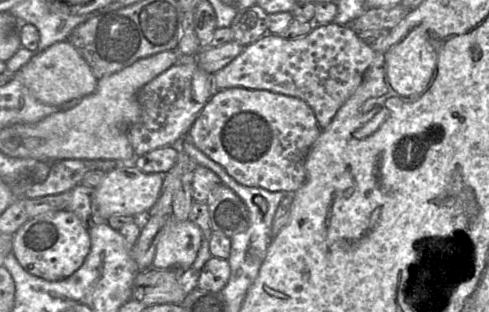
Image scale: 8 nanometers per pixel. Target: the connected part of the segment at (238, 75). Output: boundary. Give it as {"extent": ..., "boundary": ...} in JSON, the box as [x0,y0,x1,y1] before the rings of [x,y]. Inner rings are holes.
{"extent":[212,22,376,130],"boundary":[[[331,22],[314,25],[312,31],[300,39],[266,33],[245,46],[233,61],[212,77],[215,90],[243,87],[300,98],[311,107],[319,127],[324,130],[358,89],[375,57],[376,52],[355,30]]]}

